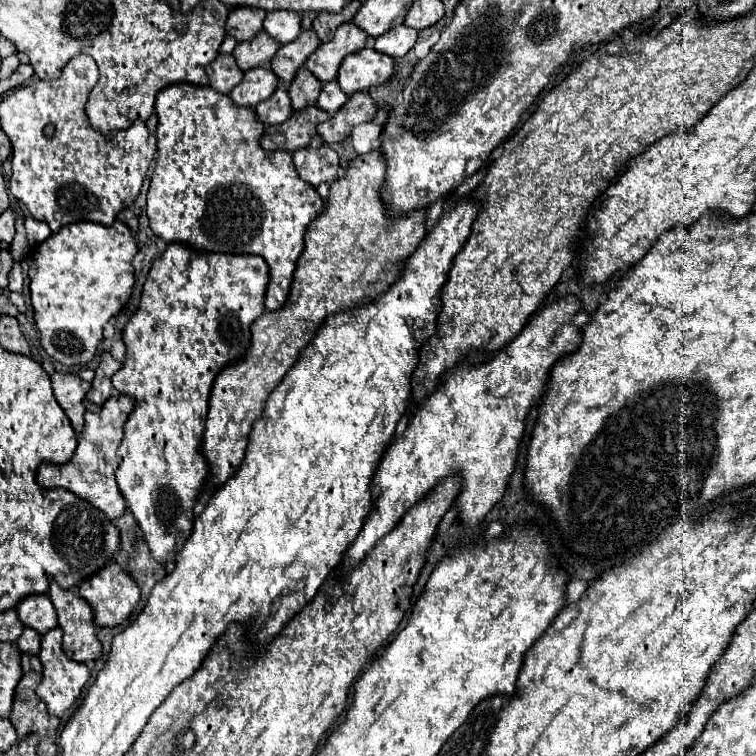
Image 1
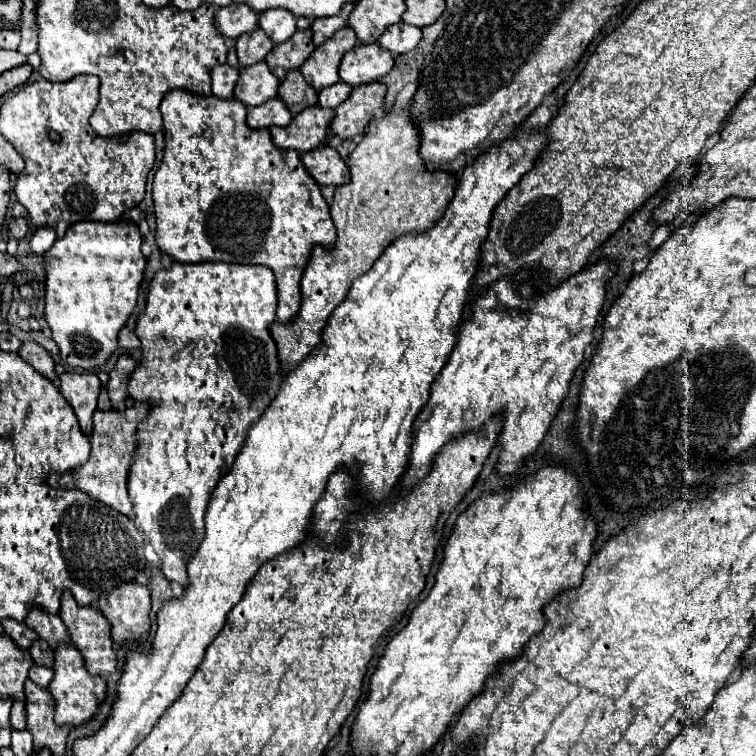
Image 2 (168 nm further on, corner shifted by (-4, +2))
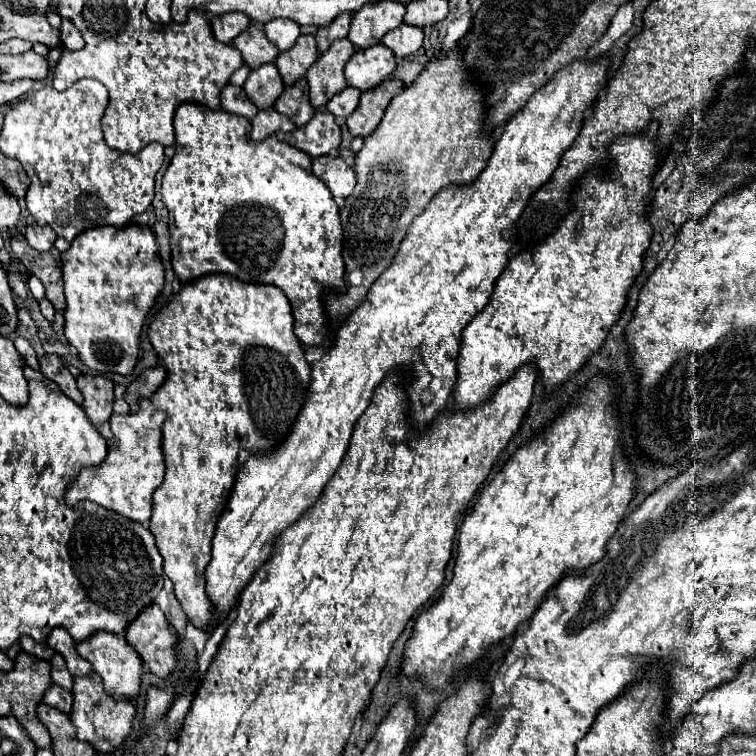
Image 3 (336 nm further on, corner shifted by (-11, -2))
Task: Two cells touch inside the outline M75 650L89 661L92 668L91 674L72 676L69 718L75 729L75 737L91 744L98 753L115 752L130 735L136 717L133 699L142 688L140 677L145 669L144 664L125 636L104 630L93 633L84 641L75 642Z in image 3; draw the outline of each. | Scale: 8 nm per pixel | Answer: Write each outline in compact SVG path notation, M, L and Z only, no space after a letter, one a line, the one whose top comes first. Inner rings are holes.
M104 630L98 631L84 641L75 642L75 650L89 661L92 672L100 677L108 695L115 699L130 700L135 699L139 694L142 688L140 677L145 668L139 654L129 645L125 636Z
M95 672L83 676L75 675L72 679L72 708L69 718L74 726L76 739L88 742L101 754L119 750L130 735L132 722L136 717L133 699L115 699L108 695Z

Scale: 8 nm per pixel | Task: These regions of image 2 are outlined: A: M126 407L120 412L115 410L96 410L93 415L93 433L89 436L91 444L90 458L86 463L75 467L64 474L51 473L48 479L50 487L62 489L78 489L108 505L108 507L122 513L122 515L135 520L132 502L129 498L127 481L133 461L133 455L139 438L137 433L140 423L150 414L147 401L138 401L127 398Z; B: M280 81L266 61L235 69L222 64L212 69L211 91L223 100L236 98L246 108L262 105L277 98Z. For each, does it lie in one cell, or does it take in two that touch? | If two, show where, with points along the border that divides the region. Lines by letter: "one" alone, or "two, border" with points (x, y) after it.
A: one
B: two, border (239, 69), (238, 78), (233, 88), (234, 97)

